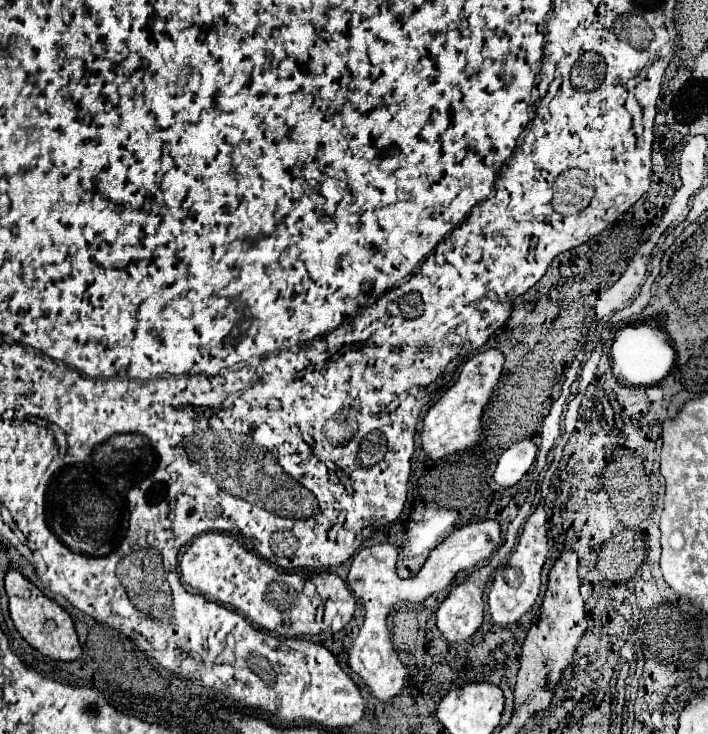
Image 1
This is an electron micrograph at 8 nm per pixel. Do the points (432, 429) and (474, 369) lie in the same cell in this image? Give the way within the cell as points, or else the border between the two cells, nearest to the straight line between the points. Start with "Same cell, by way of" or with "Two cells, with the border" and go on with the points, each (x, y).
Same cell, by way of (460, 394)

